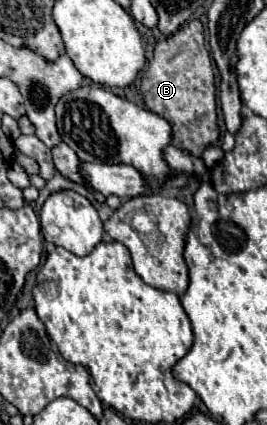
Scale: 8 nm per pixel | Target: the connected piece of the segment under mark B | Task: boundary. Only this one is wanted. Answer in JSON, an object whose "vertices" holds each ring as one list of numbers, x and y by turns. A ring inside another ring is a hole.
{"vertices":[[190,21,178,29,176,35,156,43,154,57,142,77,140,91,146,107,172,125,172,145,200,157,206,147,218,143,220,131,216,123,214,67,206,49,204,27,200,21]]}

